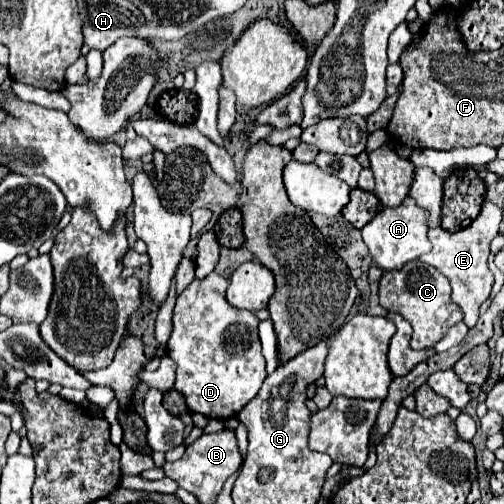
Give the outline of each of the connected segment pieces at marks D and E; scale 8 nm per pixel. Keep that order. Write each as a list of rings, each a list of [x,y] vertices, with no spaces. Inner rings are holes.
[[[211,272],[205,278],[195,278],[179,296],[173,310],[173,332],[167,342],[167,356],[177,364],[177,382],[175,390],[185,396],[189,412],[199,412],[207,418],[229,420],[233,414],[239,414],[241,408],[255,398],[263,380],[265,380],[265,358],[261,354],[259,342],[259,318],[253,312],[237,310],[225,300],[229,280],[217,272]]]
[[[485,200],[477,220],[471,226],[467,226],[459,232],[453,232],[453,234],[443,228],[429,230],[429,240],[431,240],[433,248],[429,254],[421,256],[423,262],[435,266],[441,274],[445,274],[449,278],[451,288],[453,288],[451,300],[463,310],[463,314],[465,314],[463,322],[469,328],[473,328],[477,324],[479,306],[489,298],[489,292],[491,292],[493,274],[487,268],[487,258],[489,258],[489,244],[499,234],[499,224],[501,224],[501,210],[491,200]]]

